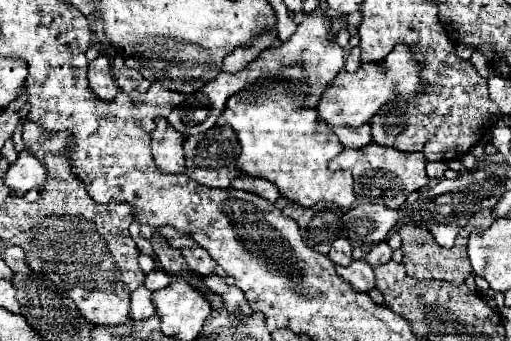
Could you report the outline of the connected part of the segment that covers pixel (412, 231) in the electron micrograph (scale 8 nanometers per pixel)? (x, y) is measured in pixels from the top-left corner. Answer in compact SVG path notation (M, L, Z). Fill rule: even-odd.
M492 210L476 212L470 218L470 222L458 232L456 244L450 250L438 246L438 242L434 242L434 236L426 228L418 228L418 226L410 226L410 224L400 226L398 234L402 238L402 252L404 252L404 262L402 264L406 266L408 276L418 278L418 280L446 280L446 282L452 282L452 284L462 284L472 274L472 266L470 266L468 256L466 256L468 236L470 234L482 234L492 222L494 222L494 212Z

